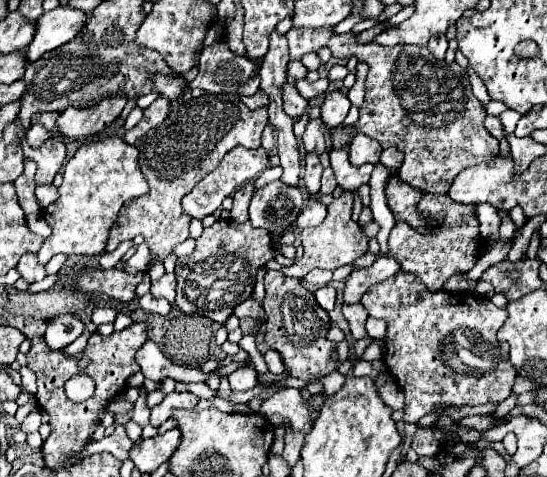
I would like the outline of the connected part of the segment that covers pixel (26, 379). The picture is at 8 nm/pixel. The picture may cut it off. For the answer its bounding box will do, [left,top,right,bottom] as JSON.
[19,366,37,394]

